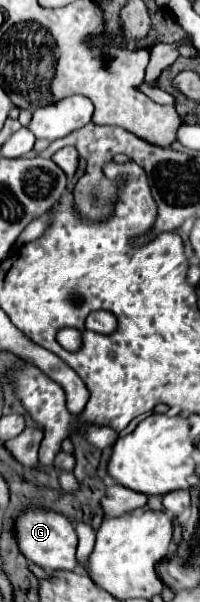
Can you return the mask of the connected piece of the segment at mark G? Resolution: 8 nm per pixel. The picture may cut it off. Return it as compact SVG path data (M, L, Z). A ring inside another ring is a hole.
M30 508L30 510L22 510L18 520L16 520L16 534L18 534L18 546L22 550L22 554L42 566L44 570L74 570L76 568L76 532L74 526L70 524L70 520L58 512L50 512L50 510L38 510L38 508Z

